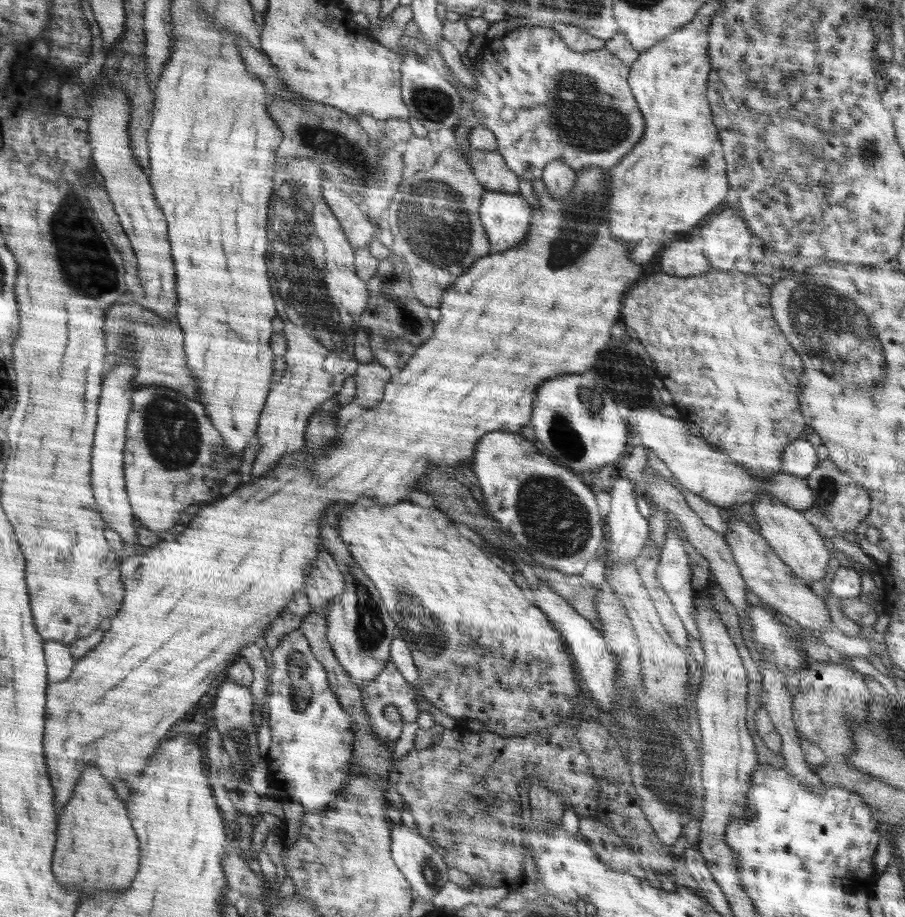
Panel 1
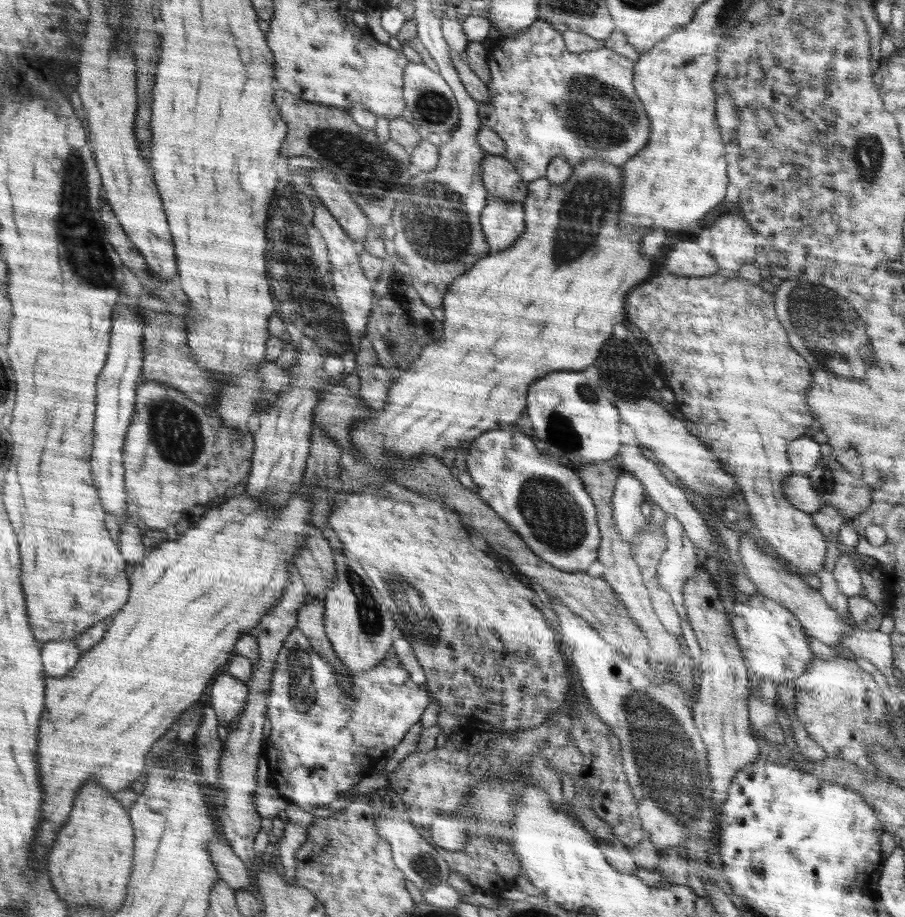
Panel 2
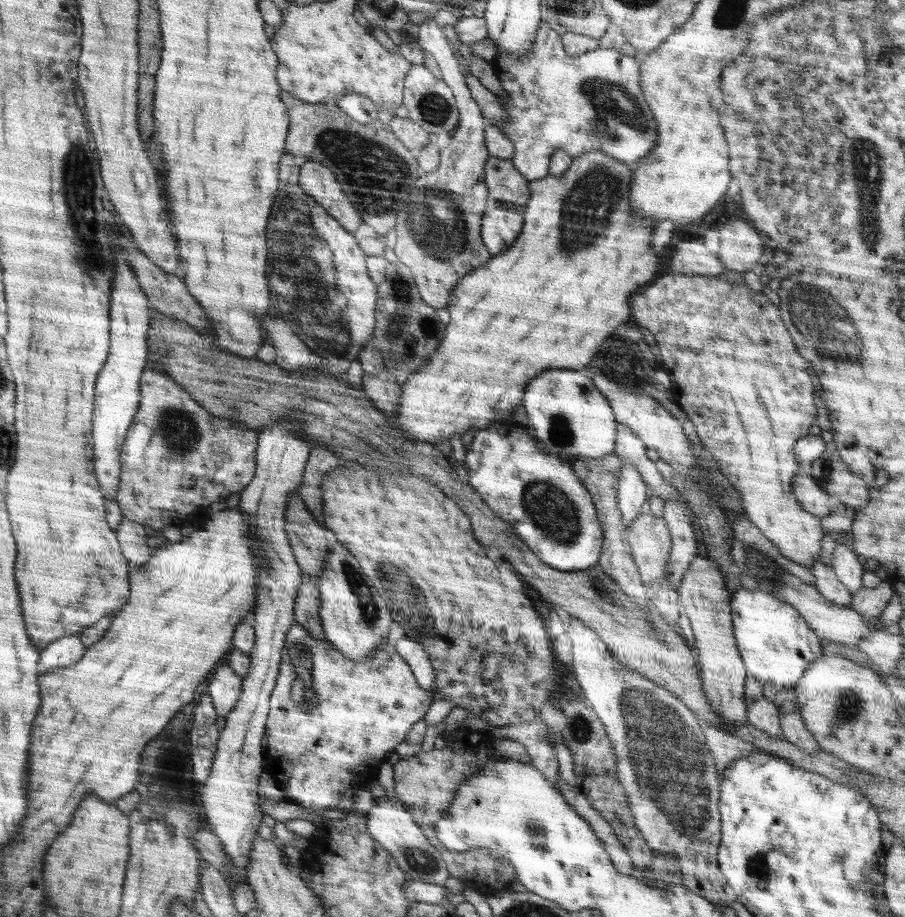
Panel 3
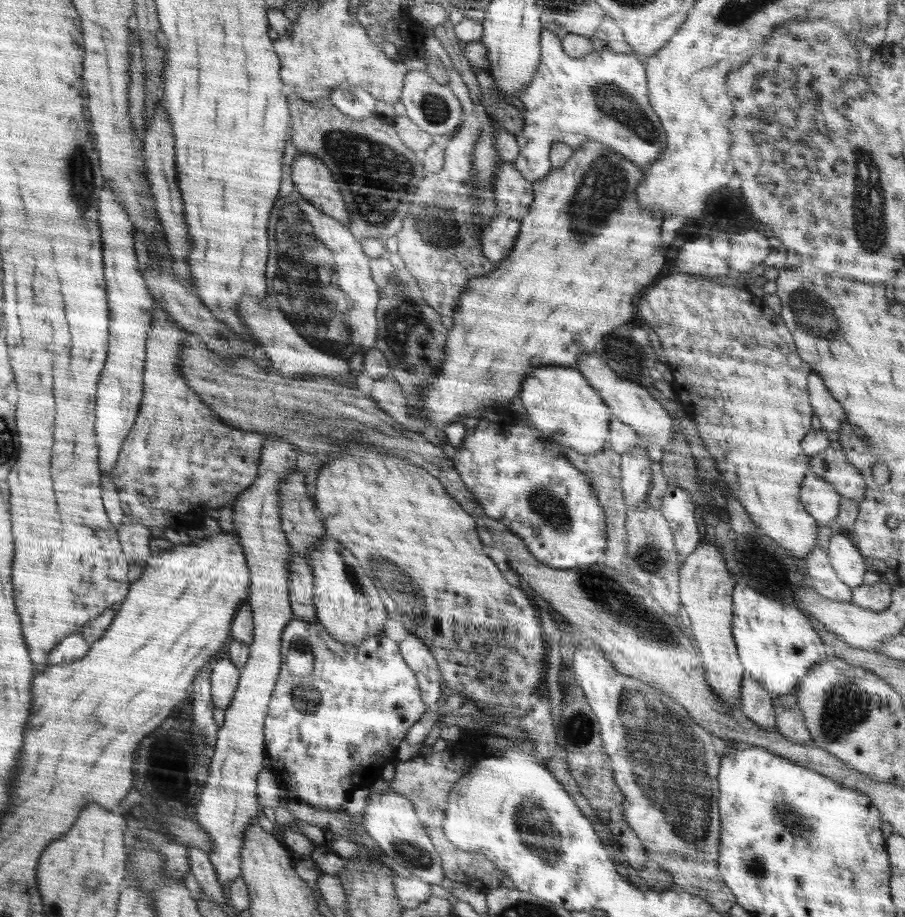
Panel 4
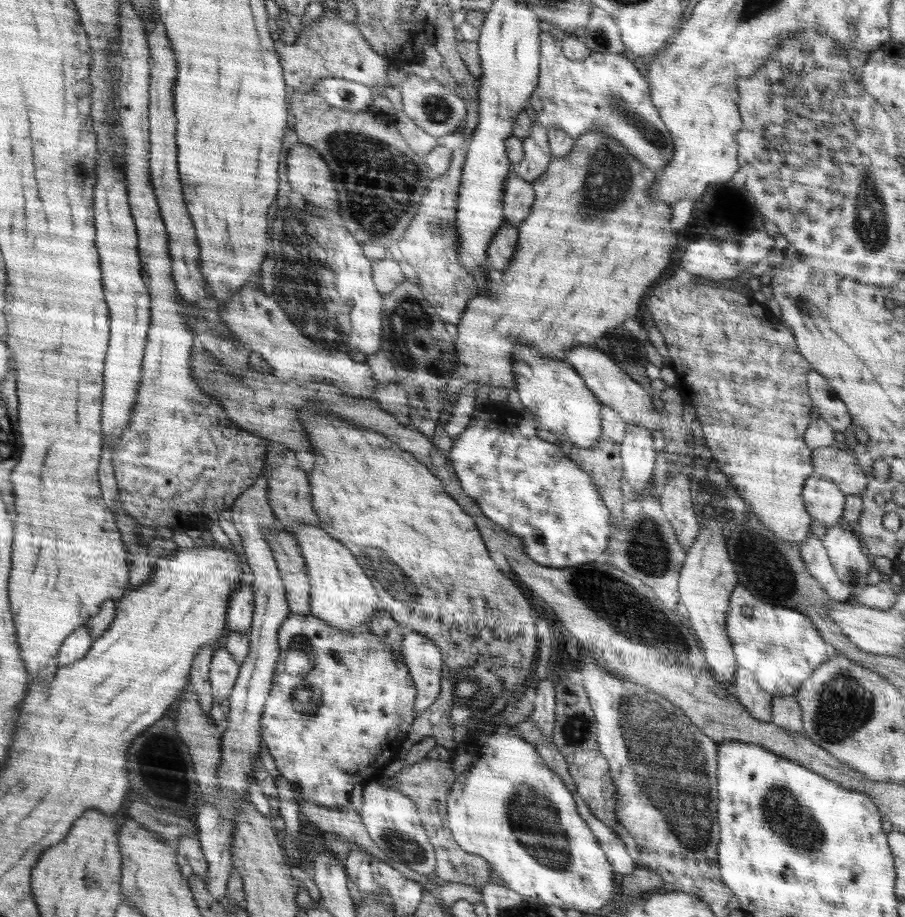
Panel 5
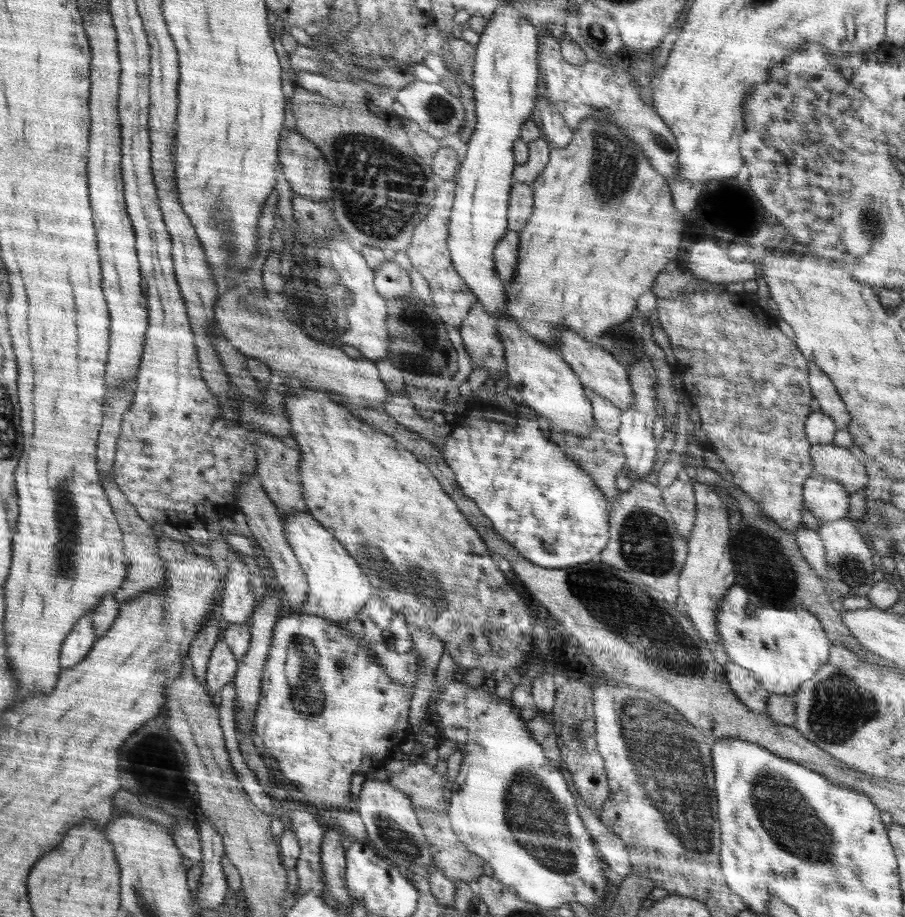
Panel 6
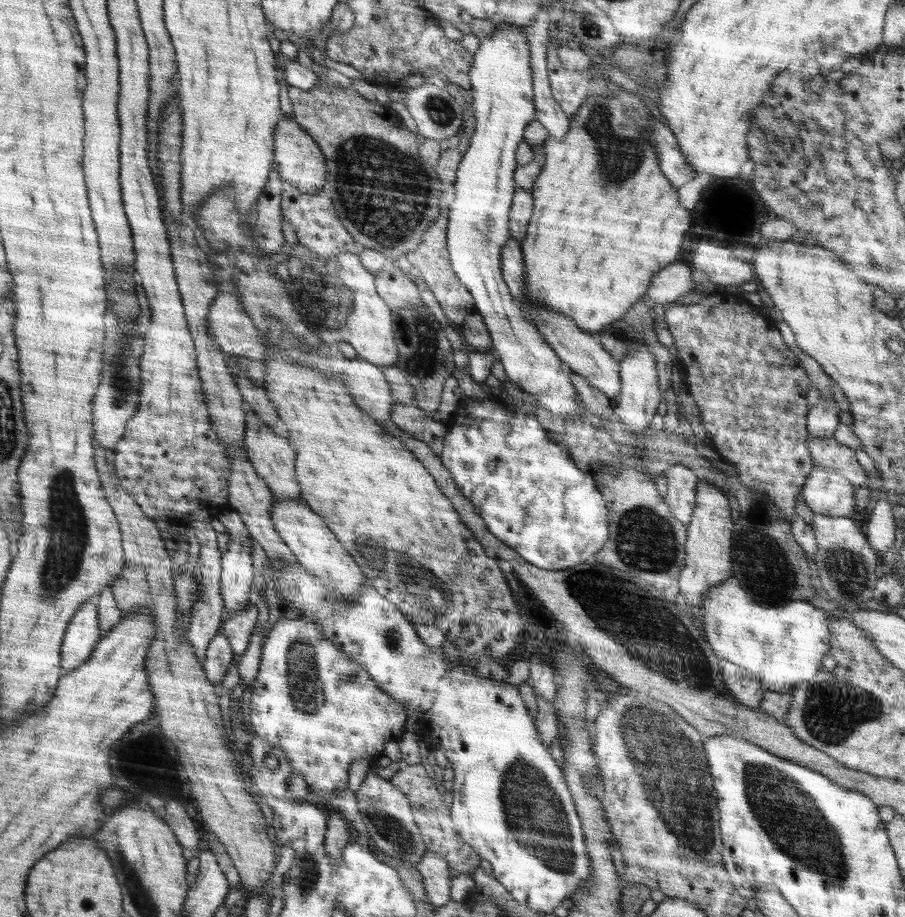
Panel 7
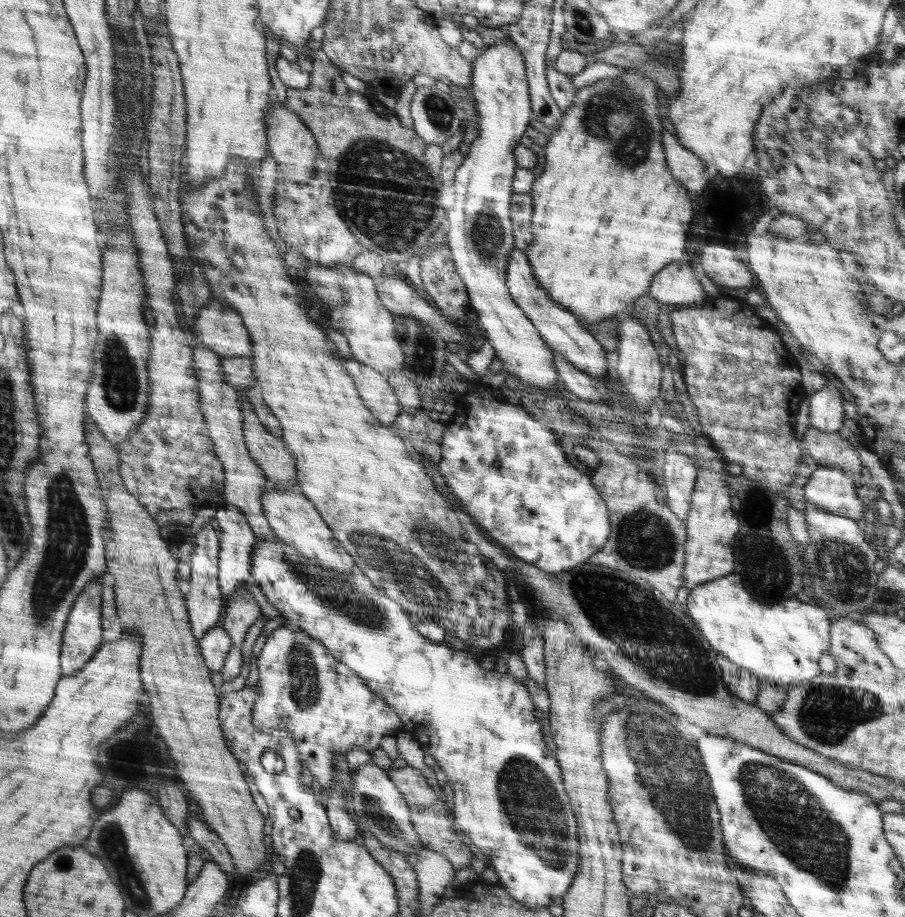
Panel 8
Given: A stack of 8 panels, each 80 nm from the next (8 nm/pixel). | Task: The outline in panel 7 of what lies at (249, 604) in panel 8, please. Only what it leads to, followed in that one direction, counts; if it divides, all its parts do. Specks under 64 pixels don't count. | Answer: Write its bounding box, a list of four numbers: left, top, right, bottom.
[221,602,258,655]

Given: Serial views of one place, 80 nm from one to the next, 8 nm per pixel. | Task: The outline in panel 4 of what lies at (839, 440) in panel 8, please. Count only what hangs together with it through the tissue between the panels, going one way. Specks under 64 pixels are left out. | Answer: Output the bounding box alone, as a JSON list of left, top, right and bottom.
[809,447,866,502]

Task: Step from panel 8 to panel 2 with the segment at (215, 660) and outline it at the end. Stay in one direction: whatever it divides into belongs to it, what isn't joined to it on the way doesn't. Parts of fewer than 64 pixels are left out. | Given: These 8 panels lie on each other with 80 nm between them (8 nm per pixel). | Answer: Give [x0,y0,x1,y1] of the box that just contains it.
[209,670,250,724]

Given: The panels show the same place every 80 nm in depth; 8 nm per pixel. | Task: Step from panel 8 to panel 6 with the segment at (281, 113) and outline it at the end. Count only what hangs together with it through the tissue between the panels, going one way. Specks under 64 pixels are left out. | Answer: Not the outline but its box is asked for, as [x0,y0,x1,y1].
[279,130,334,201]

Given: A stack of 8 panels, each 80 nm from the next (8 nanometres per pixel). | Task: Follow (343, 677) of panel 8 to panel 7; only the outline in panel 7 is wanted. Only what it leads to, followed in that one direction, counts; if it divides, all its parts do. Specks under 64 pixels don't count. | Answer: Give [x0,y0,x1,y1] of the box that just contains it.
[250,618,408,801]

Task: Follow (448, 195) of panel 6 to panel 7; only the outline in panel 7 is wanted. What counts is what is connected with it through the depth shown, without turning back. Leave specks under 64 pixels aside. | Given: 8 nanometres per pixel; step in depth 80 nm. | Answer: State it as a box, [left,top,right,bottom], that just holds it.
[406,201,475,327]

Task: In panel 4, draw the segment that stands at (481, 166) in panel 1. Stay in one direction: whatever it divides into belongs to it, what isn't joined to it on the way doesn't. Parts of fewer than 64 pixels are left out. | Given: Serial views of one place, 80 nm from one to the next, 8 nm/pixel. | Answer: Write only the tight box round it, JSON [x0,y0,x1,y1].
[494,159,534,222]

